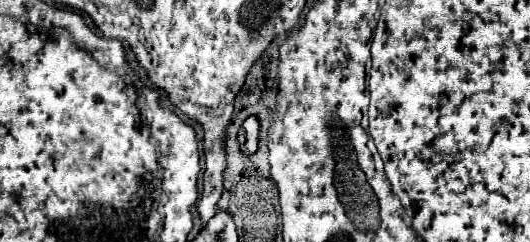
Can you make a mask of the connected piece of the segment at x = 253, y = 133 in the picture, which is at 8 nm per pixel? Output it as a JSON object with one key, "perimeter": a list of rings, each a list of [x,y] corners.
{"perimeter":[[[249,116],[249,118],[241,124],[239,134],[237,134],[241,152],[243,152],[245,156],[255,154],[255,150],[257,150],[257,138],[259,138],[259,120],[257,120],[255,116]]]}

